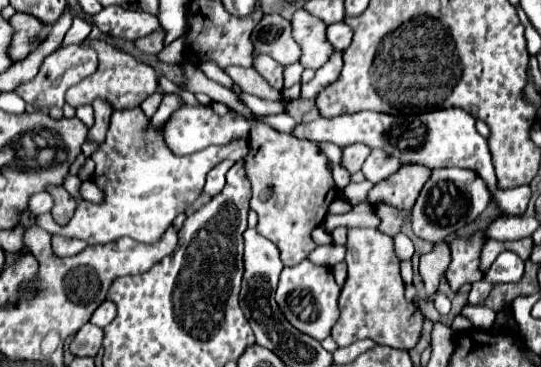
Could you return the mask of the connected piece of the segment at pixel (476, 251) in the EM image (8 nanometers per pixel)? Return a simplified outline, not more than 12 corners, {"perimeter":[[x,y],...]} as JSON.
{"perimeter":[[486,231],[450,241],[446,281],[454,293],[484,277]]}

